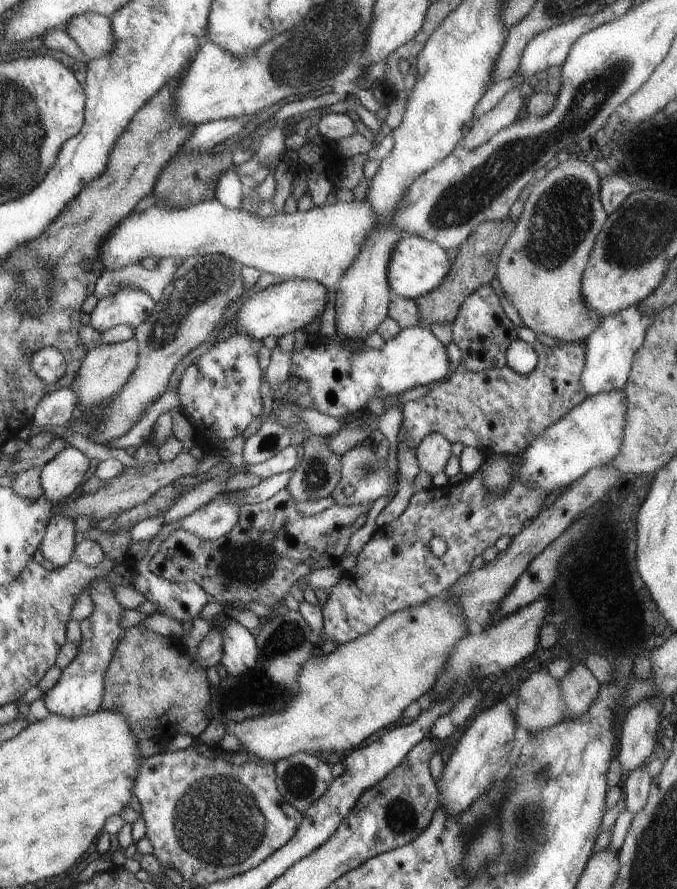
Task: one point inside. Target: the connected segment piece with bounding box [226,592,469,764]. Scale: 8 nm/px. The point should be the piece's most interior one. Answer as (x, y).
(364, 685)

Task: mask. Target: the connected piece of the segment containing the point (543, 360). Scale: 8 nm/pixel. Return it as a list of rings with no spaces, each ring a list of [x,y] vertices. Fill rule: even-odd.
[[[564,341],[561,346],[554,347],[546,347],[538,342],[533,347],[537,352],[537,363],[532,372],[516,373],[508,365],[472,372],[460,363],[456,372],[447,380],[428,383],[425,396],[402,404],[399,444],[403,441],[411,449],[415,449],[429,434],[440,433],[452,443],[462,442],[465,447],[474,447],[479,451],[490,450],[495,455],[518,456],[523,453],[545,428],[553,425],[587,397],[580,383],[585,369],[585,341]]]

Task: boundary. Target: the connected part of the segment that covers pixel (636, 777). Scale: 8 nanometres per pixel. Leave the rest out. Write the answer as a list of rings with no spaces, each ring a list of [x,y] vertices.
[[[648,763],[640,764],[621,782],[622,791],[626,794],[624,800],[627,809],[634,815],[646,804],[649,797],[653,777],[647,766]]]

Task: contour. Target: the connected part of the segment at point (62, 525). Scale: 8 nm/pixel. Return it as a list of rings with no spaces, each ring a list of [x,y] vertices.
[[[62,513],[49,518],[46,536],[39,549],[58,568],[68,564],[73,558],[76,546],[74,527],[74,520]]]

